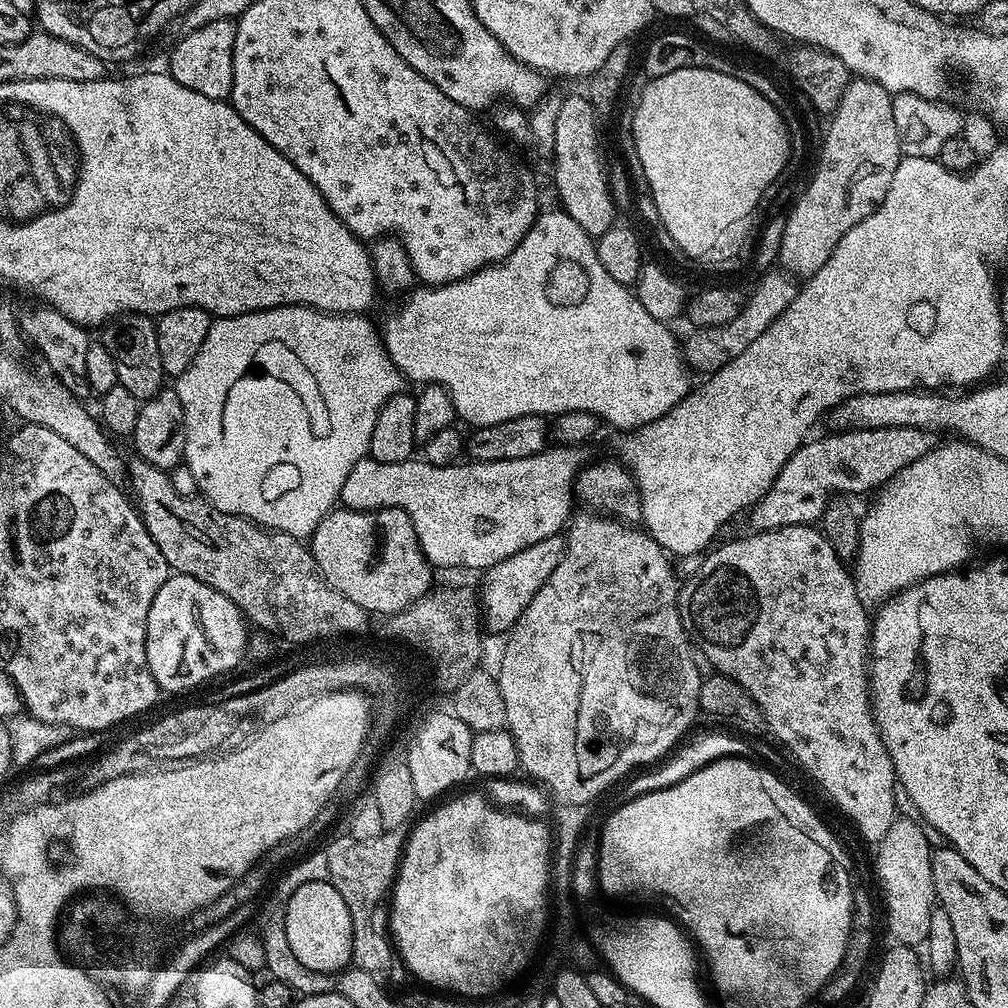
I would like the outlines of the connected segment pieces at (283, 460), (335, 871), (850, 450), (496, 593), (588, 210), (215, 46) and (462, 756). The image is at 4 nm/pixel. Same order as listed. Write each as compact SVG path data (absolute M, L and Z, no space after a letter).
M289 304L283 308L267 308L261 312L243 312L241 316L221 316L209 323L206 342L202 342L202 346L198 349L198 354L194 354L194 362L190 362L190 366L186 366L186 370L182 370L182 374L175 377L174 380L174 390L178 394L178 402L182 402L182 414L186 414L186 446L184 447L183 463L187 464L188 469L194 473L194 482L199 495L209 500L214 507L226 514L245 516L247 520L251 520L254 524L259 524L261 528L270 528L274 532L285 532L296 540L307 541L314 534L314 530L322 522L322 518L326 518L328 513L337 507L340 491L342 490L342 482L346 482L346 477L350 475L350 470L354 470L356 463L369 455L370 434L374 434L374 422L378 422L378 414L382 410L382 406L386 406L386 402L390 398L394 398L398 393L405 391L406 388L403 374L396 369L394 362L389 358L388 352L384 348L384 342L377 325L375 328L366 317L367 315L364 314L318 312L314 308L300 308L297 304Z
M389 828L378 838L356 840L353 836L341 834L337 840L332 840L326 846L328 856L328 880L342 894L352 919L352 959L355 967L376 972L376 963L380 960L380 952L376 949L377 936L372 933L376 928L376 907L385 903L391 893L396 873L400 870L400 862L404 854L406 832L404 828Z
M854 428L836 430L833 436L809 439L782 466L778 478L758 503L752 505L752 532L769 532L787 524L815 525L833 496L879 490L910 462L937 447L937 433L922 428Z
M557 534L550 538L542 538L542 542L534 542L534 546L526 546L526 550L518 550L518 554L510 554L502 562L490 566L483 573L484 585L478 588L479 607L482 609L482 620L492 632L507 633L516 619L526 610L530 598L538 594L538 590L554 574L554 568L564 557L565 537Z
M565 95L562 107L558 110L554 150L550 157L552 180L556 183L557 194L560 195L559 207L593 238L606 234L606 230L610 230L617 223L612 192L608 189L604 164L600 161L600 140L596 137L596 123L598 120L587 95Z
M232 20L210 22L198 30L181 35L172 57L166 65L167 71L182 86L198 94L206 94L211 100L228 100L232 94L234 78L234 38L236 25Z
M451 711L436 712L424 720L424 725L416 732L412 745L408 748L406 759L410 774L414 774L414 790L417 801L432 800L443 792L451 793L455 784L463 782L472 772L470 762L470 742L473 731Z

